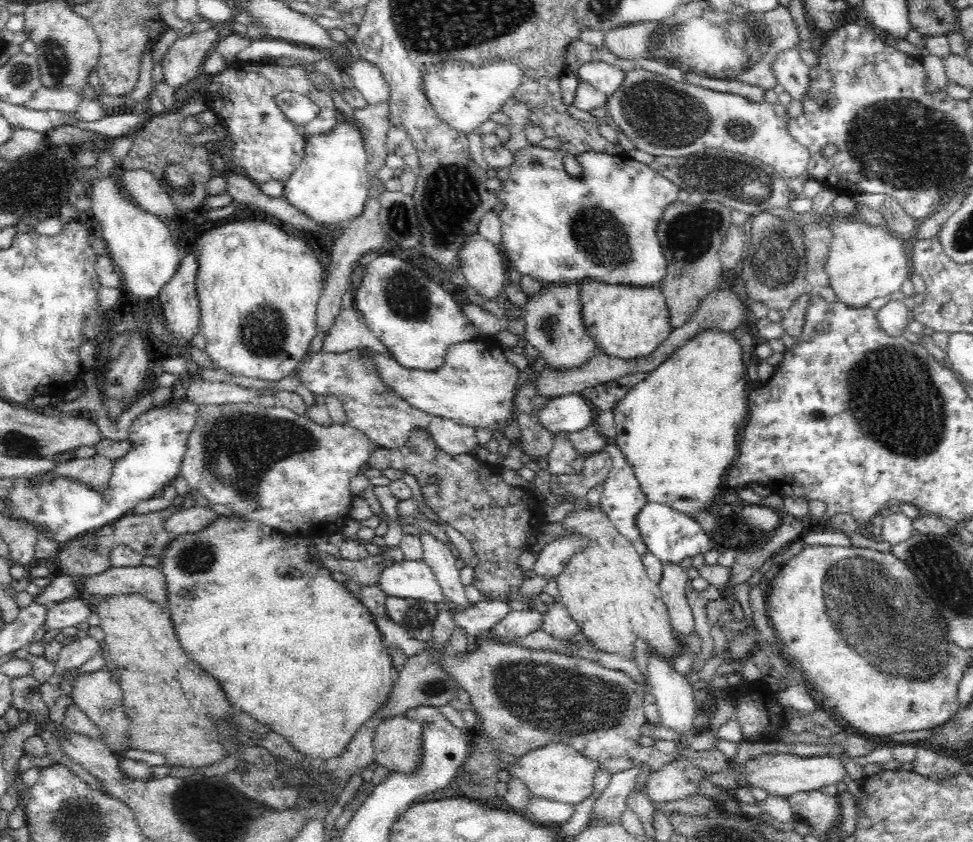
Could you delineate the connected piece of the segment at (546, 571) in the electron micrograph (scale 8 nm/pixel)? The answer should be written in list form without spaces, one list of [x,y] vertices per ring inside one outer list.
[[[567,534],[547,540],[543,549],[537,554],[534,572],[547,580],[556,579],[573,558],[588,546],[588,537],[578,534]]]

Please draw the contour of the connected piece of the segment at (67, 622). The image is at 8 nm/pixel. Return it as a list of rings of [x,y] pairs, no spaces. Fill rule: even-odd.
[[[81,599],[64,600],[64,602],[55,603],[46,611],[43,626],[46,630],[76,627],[88,618],[92,610],[90,603],[83,602]]]

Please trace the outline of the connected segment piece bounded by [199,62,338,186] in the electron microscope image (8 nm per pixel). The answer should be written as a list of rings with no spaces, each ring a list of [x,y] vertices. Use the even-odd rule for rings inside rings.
[[[244,62],[209,75],[207,86],[199,94],[199,97],[207,102],[208,108],[215,112],[218,123],[228,131],[226,136],[234,142],[231,150],[234,168],[258,186],[269,180],[286,182],[302,162],[307,136],[326,134],[338,122],[338,110],[331,95],[316,90],[309,80],[308,70],[302,65]],[[284,91],[307,96],[319,108],[312,120],[310,133],[293,125],[275,104],[274,96]]]

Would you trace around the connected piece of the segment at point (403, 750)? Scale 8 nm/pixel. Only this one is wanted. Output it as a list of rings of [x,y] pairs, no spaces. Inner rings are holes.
[[[406,715],[382,719],[372,741],[374,760],[395,773],[415,773],[420,764],[422,727]]]

